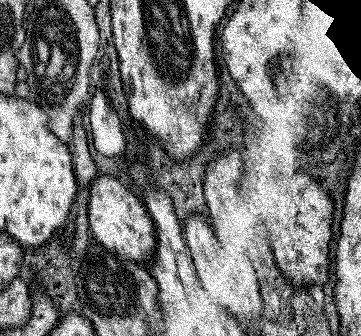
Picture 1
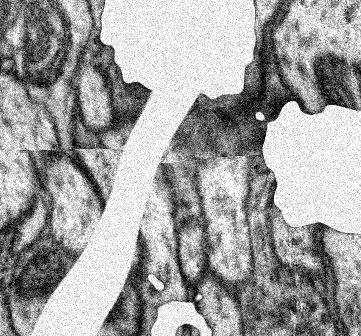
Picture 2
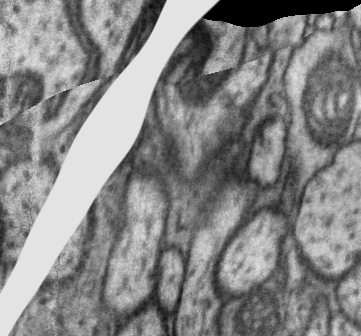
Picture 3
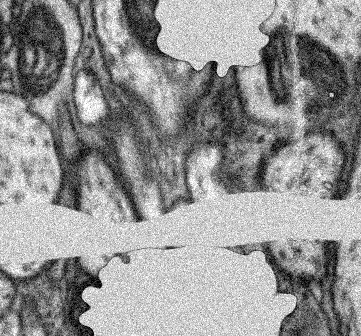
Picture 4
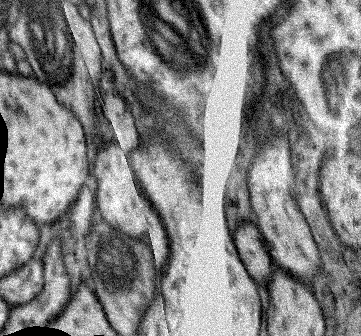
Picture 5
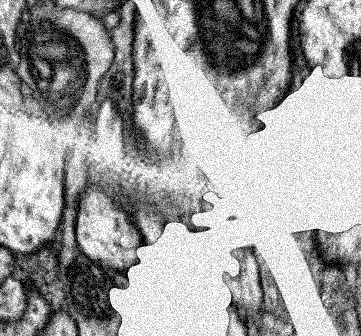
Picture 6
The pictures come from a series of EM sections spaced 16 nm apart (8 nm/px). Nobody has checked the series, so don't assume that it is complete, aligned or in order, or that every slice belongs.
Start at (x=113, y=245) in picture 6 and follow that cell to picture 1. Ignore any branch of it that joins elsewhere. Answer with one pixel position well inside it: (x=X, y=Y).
(x=117, y=217)

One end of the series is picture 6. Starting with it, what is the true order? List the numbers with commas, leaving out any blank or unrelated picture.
6, 1, 4, 3, 5, 2

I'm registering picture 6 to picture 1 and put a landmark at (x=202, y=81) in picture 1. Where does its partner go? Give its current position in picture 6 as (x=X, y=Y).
(x=272, y=66)

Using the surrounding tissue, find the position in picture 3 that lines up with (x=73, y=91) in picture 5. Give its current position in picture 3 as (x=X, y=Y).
(x=311, y=153)

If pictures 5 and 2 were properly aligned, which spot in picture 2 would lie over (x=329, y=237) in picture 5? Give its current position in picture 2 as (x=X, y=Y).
(x=267, y=254)

